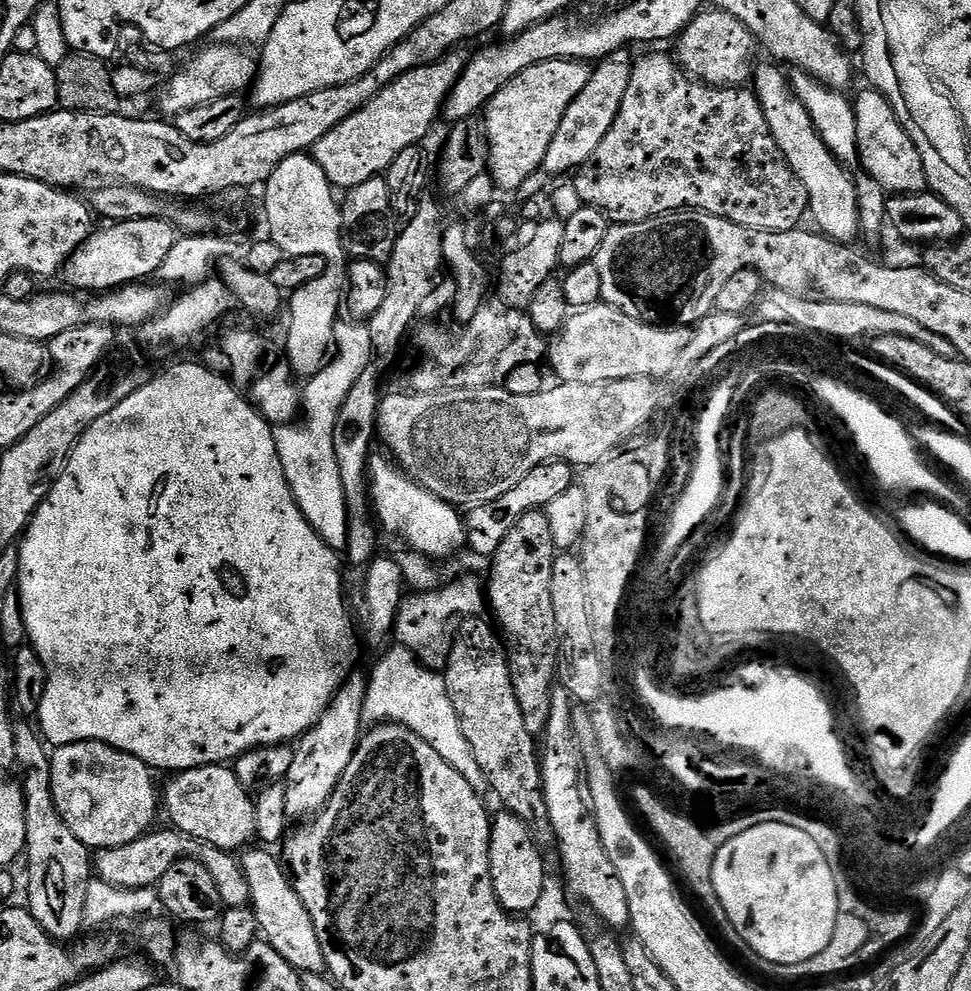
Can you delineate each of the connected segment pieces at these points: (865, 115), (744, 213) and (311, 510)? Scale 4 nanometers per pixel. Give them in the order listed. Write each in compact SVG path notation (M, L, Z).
M865 87L860 97L855 97L856 125L858 126L858 148L860 160L867 175L884 186L885 192L892 194L897 191L896 184L912 183L917 189L928 188L926 170L922 162L920 145L913 133L900 125L901 117L892 109L890 102L875 88Z
M656 52L653 56L644 56L635 61L633 76L626 89L626 96L622 100L621 112L614 120L609 133L598 145L598 150L591 154L590 158L582 165L574 176L574 183L578 194L582 194L585 205L597 208L608 215L609 221L616 224L637 224L643 220L652 220L655 216L666 216L669 212L683 212L695 210L697 212L709 212L718 218L726 218L738 226L746 226L750 230L766 230L767 232L794 232L801 227L800 224L809 215L808 195L806 186L790 170L778 142L770 134L770 126L766 122L766 114L758 102L755 91L744 86L729 86L717 88L703 83L691 76L680 67L679 63L671 55L663 56Z
M337 321L332 335L334 355L325 363L323 370L311 377L307 381L309 384L305 385L302 419L291 424L281 424L275 429L278 458L282 462L286 482L306 522L310 522L310 526L316 531L318 538L326 542L326 546L337 550L347 549L348 518L346 493L342 486L338 460L335 458L335 423L338 422L340 408L346 402L350 390L373 357L369 325L350 322Z

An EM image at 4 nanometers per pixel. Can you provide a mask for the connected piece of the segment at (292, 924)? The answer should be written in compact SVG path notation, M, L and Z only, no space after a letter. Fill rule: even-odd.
M252 846L243 853L245 856L239 857L240 868L246 874L246 882L250 886L250 907L256 913L263 939L274 946L274 950L278 950L278 954L282 954L282 958L286 958L286 962L290 962L297 972L323 973L326 967L318 930L314 928L314 922L297 894L296 885L290 879L285 865L268 852L271 851Z

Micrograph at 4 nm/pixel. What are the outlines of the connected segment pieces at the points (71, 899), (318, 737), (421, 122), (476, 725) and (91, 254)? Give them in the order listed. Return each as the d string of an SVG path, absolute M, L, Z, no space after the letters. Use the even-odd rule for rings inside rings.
M22 722L14 723L14 754L19 771L24 771L22 783L26 798L26 907L48 936L61 942L72 942L86 928L86 892L94 877L94 856L78 838L78 834L66 826L54 802L50 748L42 739L41 733L33 725L32 728Z
M356 674L349 679L347 677L319 722L308 733L304 733L297 743L293 765L284 781L286 808L290 818L302 820L320 812L353 760L364 732L362 706L368 692L367 681L365 675Z
M453 50L432 64L403 72L398 80L378 94L378 98L362 106L358 114L350 114L346 122L338 122L322 142L310 149L310 155L334 189L347 190L362 186L362 182L370 182L375 176L384 176L402 150L425 143L423 140L427 138L432 123L441 119L444 104L464 73L466 56L462 53Z
M464 618L459 621L452 638L452 649L448 655L448 667L442 675L450 702L454 702L454 710L460 719L462 734L466 734L466 742L470 742L470 750L474 758L478 758L478 766L488 779L488 787L501 800L503 807L518 818L522 818L533 830L548 828L548 807L544 801L544 783L540 777L540 758L537 741L526 730L526 718L522 718L522 706L518 706L518 698L514 698L512 671L508 665L508 653L498 635L497 629L484 618Z
M165 217L122 220L106 227L92 233L65 265L69 289L99 294L121 288L123 284L145 281L157 273L178 239L176 226Z

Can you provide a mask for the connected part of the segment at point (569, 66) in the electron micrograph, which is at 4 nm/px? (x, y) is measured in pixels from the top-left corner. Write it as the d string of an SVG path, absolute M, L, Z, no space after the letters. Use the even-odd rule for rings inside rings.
M579 59L538 62L522 70L522 74L518 74L510 82L506 82L506 86L502 86L502 90L498 90L498 94L494 94L494 98L488 101L482 115L490 142L488 172L497 189L504 191L505 188L510 194L515 193L526 178L530 178L542 168L546 150L549 149L550 142L558 131L563 115L566 114L567 108L578 97L578 94L582 93L583 87L590 82L593 69L580 63Z

